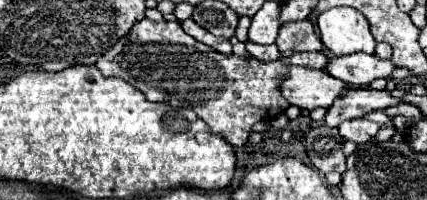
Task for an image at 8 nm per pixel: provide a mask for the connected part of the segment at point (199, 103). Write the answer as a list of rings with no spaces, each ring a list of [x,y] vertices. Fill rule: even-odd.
[[[148,18],[136,22],[130,34],[96,62],[96,68],[104,76],[126,80],[150,102],[192,108],[212,132],[220,134],[232,146],[246,144],[256,122],[272,120],[290,106],[278,90],[284,66],[284,60],[264,64],[256,58],[224,56],[188,36],[180,22],[152,22]]]

